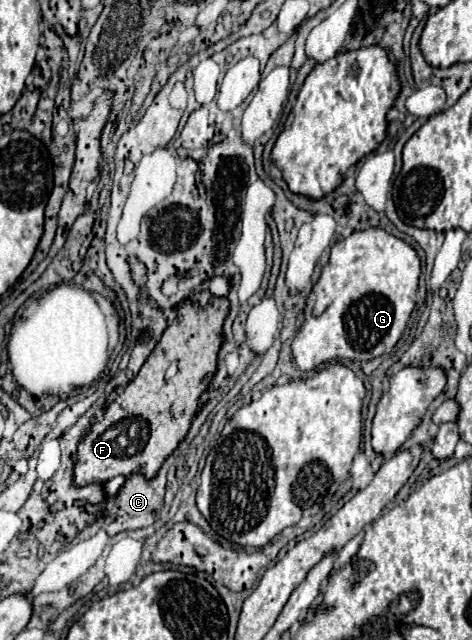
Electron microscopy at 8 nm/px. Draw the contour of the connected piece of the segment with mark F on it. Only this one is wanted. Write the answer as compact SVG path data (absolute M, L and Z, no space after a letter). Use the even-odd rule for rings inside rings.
M200 291L188 301L188 307L178 309L176 321L166 327L138 375L106 407L102 419L90 425L78 443L78 459L74 463L74 483L78 487L90 483L104 485L116 475L128 477L140 473L146 479L158 475L166 457L186 437L192 417L198 411L198 397L208 389L216 373L228 307L226 297L212 297L210 291ZM174 361L178 363L178 373L170 381L164 381L164 373Z

